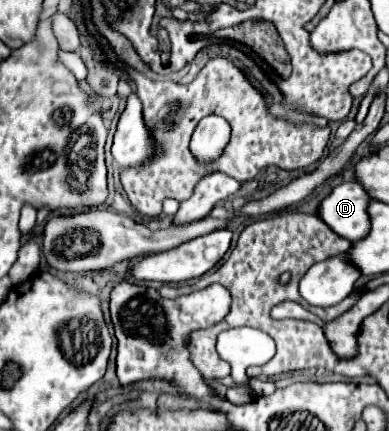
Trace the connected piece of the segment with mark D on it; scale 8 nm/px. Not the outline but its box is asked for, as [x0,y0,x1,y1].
[318,182,370,242]

